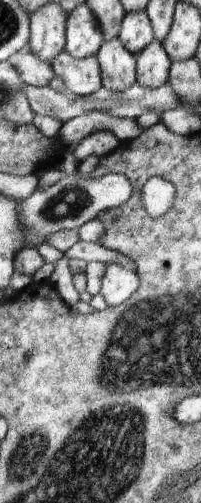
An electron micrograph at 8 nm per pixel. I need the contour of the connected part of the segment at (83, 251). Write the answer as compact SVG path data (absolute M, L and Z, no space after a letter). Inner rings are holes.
M79 241L74 244L74 246L64 253L64 256L69 260L77 259L86 261L87 263L102 262L106 264L118 262L128 269L137 270L138 268L134 261L130 260L130 258L122 253L107 249L100 244L86 241Z

